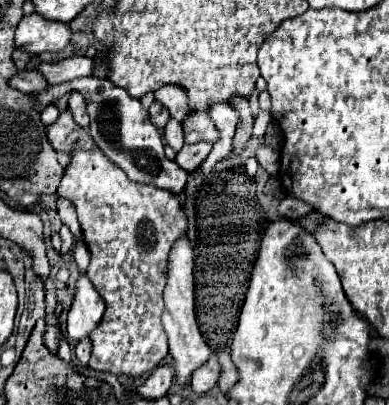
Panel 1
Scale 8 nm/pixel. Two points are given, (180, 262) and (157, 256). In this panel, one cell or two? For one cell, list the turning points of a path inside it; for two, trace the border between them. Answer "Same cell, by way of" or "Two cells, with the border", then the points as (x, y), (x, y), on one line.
Two cells, with the border (168, 341), (168, 336), (162, 325), (162, 315), (165, 309), (164, 289), (166, 277), (168, 277), (170, 253), (175, 242), (186, 237)

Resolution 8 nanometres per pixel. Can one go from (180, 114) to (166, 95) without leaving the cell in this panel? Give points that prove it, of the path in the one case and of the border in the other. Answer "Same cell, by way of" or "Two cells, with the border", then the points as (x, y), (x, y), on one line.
Same cell, by way of (174, 106)

